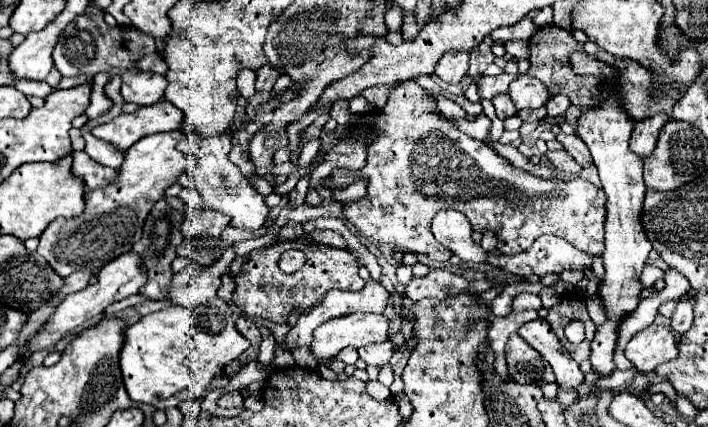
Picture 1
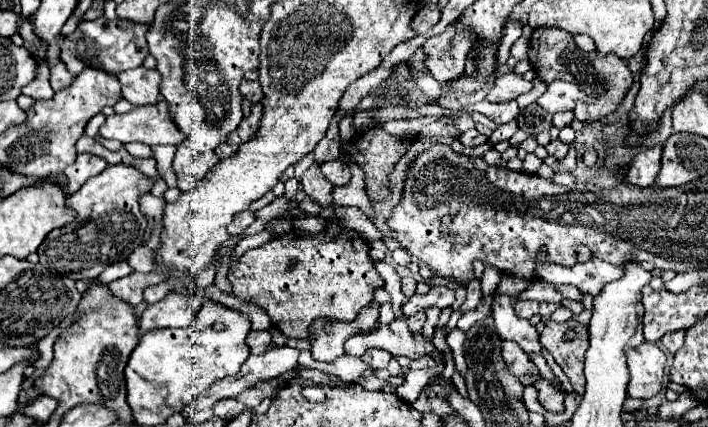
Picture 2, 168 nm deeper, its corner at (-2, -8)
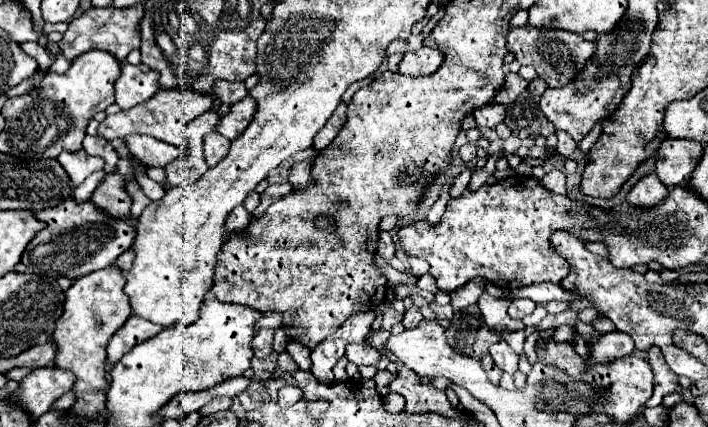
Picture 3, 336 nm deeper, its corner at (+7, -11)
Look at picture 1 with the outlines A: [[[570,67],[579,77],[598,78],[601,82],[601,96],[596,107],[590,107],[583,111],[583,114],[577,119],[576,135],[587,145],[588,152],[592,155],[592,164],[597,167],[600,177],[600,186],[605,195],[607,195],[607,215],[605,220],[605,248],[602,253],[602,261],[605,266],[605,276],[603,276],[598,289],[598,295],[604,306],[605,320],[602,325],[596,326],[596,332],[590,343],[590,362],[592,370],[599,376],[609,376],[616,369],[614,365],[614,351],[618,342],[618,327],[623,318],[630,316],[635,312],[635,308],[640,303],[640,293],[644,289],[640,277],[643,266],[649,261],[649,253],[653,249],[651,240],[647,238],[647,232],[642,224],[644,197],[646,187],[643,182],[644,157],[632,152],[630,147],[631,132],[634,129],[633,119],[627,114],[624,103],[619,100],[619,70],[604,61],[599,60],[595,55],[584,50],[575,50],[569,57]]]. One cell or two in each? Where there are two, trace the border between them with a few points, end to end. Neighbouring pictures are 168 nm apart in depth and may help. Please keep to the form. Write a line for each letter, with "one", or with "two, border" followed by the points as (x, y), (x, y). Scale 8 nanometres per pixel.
A: one

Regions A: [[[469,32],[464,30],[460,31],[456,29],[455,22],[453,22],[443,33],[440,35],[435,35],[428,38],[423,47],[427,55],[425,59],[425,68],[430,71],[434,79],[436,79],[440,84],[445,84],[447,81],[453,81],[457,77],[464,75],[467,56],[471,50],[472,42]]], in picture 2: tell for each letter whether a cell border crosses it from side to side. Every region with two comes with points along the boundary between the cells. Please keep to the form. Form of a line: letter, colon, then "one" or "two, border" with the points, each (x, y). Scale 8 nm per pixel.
A: one

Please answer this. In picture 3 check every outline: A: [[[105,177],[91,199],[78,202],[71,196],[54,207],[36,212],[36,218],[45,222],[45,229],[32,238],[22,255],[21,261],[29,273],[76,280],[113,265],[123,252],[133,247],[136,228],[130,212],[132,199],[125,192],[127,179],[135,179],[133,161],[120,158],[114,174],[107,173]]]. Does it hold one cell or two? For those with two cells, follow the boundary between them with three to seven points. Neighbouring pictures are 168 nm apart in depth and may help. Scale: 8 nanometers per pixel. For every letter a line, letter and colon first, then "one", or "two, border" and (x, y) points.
A: two, border (91, 199), (113, 216), (117, 214), (130, 217)

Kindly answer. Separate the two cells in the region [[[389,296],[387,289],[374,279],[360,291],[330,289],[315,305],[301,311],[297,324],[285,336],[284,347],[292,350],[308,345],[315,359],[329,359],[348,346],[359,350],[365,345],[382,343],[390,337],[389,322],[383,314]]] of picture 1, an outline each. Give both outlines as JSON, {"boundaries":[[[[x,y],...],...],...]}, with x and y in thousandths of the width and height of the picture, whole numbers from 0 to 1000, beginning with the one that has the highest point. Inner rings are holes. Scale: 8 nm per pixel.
{"boundaries":[[[[528,653],[518,660],[508,681],[466,677],[445,714],[425,728],[425,742],[422,742],[419,759],[411,766],[411,775],[403,787],[401,813],[412,820],[415,813],[427,813],[427,808],[436,810],[442,799],[445,770],[472,742],[489,740],[496,733],[541,735],[545,714],[548,714],[549,693],[547,677],[535,658],[528,658]]],[[[496,733],[451,761],[436,817],[445,841],[465,841],[487,813],[501,817],[548,796],[549,754],[542,735]]]]}

